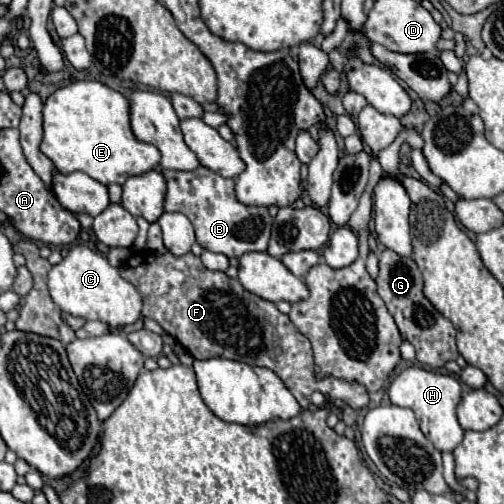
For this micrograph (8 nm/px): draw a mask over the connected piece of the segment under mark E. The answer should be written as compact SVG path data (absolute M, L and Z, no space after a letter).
M76 81L54 91L44 103L44 139L40 151L60 173L82 171L92 179L122 185L132 175L158 167L160 151L138 141L130 129L130 101L100 81Z

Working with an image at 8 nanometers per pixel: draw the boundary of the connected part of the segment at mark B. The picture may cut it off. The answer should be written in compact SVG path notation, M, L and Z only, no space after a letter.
M206 167L194 171L162 169L166 179L164 211L184 213L194 225L196 241L202 249L222 253L226 257L242 257L250 251L266 251L270 239L272 217L266 207L246 207L234 197L234 179L226 179Z

